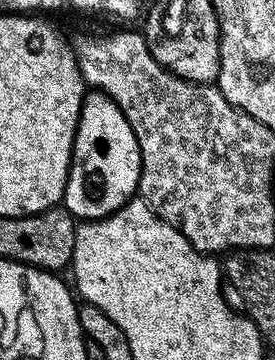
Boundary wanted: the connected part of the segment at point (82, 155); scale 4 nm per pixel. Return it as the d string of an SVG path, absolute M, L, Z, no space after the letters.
M90 92L83 97L82 111L70 157L64 208L78 220L106 218L138 194L142 157L136 132L120 108L106 94Z

